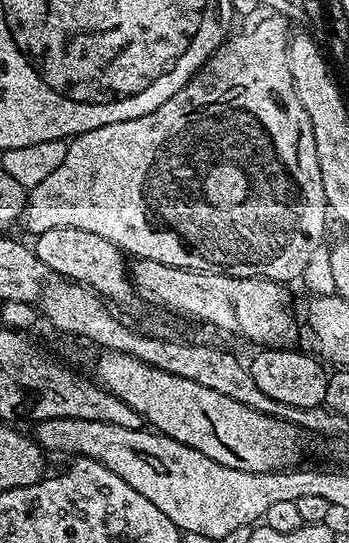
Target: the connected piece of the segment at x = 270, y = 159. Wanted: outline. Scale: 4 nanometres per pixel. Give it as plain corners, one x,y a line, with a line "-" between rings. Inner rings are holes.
266,16
268,17
259,25
254,25
243,33
235,32
227,36
221,47
199,67
190,82
180,87
180,91
172,95
168,103
160,103
156,111
149,115
140,115
136,119
108,123
104,127
96,127
73,138
67,144
64,163
60,163
60,167
56,167
56,171
52,171
48,179
36,183
29,190
20,225
23,225
30,235
52,231
56,227
76,227
80,231
92,231
92,235
108,239
108,243
112,243
131,258
156,259
156,263
168,263
168,267
216,271
233,277
259,277
283,283
297,282
304,267
308,267
310,260
323,248
322,236
326,233
328,206
324,183
320,179
320,163
316,159
316,135
312,135
312,119
308,119
308,111
304,111
304,103
300,103
296,95
288,61
292,29
286,26
285,16

